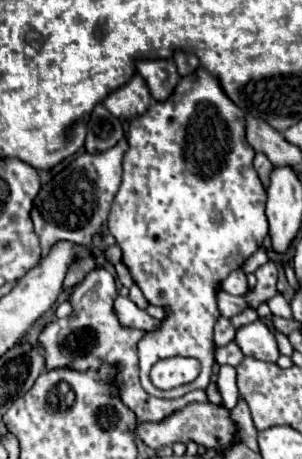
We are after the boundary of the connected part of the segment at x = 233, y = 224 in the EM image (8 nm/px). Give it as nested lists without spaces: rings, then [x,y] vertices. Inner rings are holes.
[[[202,66],[188,76],[182,76],[170,98],[152,102],[144,114],[130,120],[128,146],[130,148],[124,154],[122,184],[108,216],[108,232],[122,248],[122,260],[130,268],[130,274],[146,300],[170,308],[160,332],[146,332],[138,344],[142,388],[158,398],[180,398],[186,392],[210,384],[214,366],[212,324],[220,316],[216,308],[216,284],[220,284],[228,272],[240,268],[242,262],[262,246],[268,234],[268,220],[264,214],[266,188],[252,166],[254,150],[244,136],[244,112],[224,94],[218,78]],[[172,356],[196,358],[202,364],[200,376],[190,384],[158,390],[150,382],[150,370],[158,360]]]

